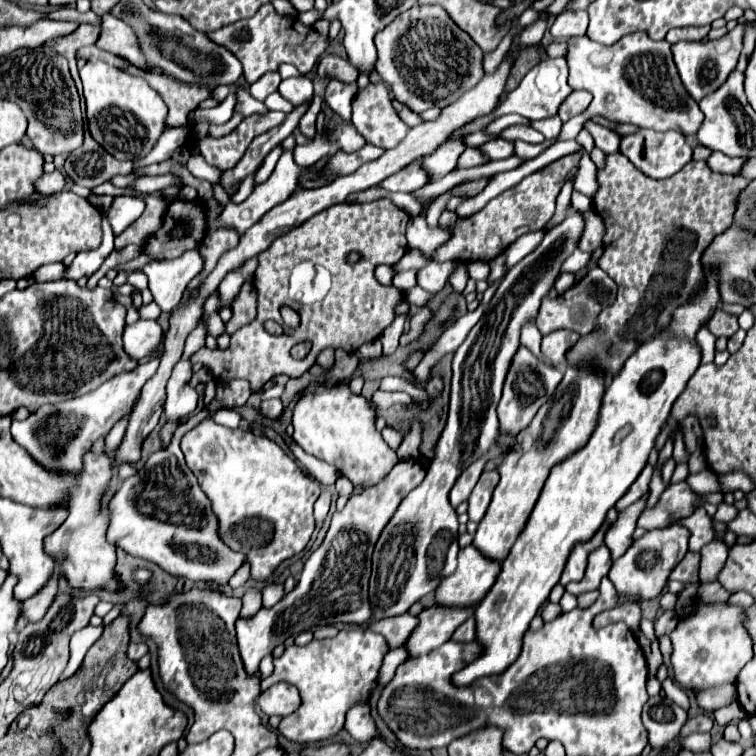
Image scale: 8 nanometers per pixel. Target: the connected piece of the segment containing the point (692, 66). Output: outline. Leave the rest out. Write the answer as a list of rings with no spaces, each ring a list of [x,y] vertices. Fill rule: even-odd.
[[[738,25],[724,39],[718,39],[718,41],[700,41],[700,43],[680,41],[680,43],[672,45],[674,63],[678,67],[680,79],[686,87],[686,91],[694,97],[694,101],[700,101],[704,95],[708,95],[716,87],[720,87],[720,83],[724,83],[724,79],[728,79],[728,75],[734,71],[734,67],[738,63],[738,57],[742,51],[742,37],[744,37],[744,27]]]

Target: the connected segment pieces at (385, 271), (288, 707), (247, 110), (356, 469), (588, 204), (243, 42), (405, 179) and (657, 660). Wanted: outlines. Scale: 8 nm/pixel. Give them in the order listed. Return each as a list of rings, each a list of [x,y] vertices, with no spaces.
[[[380,265],[380,267],[376,267],[376,279],[378,279],[380,285],[386,285],[386,287],[392,285],[394,275],[396,275],[396,271],[394,271],[392,267],[388,267],[388,265]]]
[[[274,683],[258,697],[258,705],[266,715],[286,717],[300,707],[300,695],[294,685],[288,683]]]
[[[236,87],[236,95],[238,95],[238,111],[242,111],[246,117],[250,115],[264,115],[266,113],[266,105],[252,99],[250,93],[244,87]]]
[[[320,381],[308,385],[302,391],[300,401],[294,407],[294,441],[316,459],[334,465],[354,485],[370,487],[388,475],[398,463],[396,451],[392,451],[382,435],[374,427],[376,407],[362,395],[354,395],[346,385],[324,387]]]
[[[574,189],[571,194],[571,204],[575,210],[579,211],[588,211],[588,209],[594,209],[592,199],[578,191],[575,191]]]
[[[270,3],[262,5],[254,17],[240,19],[236,23],[224,25],[222,29],[210,31],[206,35],[208,35],[210,41],[226,47],[232,55],[238,57],[238,61],[242,63],[244,79],[246,79],[248,85],[256,83],[268,71],[278,71],[278,67],[282,63],[292,63],[300,73],[308,73],[308,71],[314,69],[316,61],[324,55],[324,51],[328,47],[326,35],[318,33],[316,29],[312,29],[312,27],[308,27],[300,21],[298,33],[296,17],[278,15]]]
[[[416,161],[416,163],[410,163],[408,167],[404,167],[402,171],[398,171],[396,175],[390,175],[388,179],[384,179],[384,183],[380,183],[380,187],[386,191],[412,193],[428,183],[430,183],[430,177],[424,171],[422,161]]]
[[[656,640],[651,643],[650,657],[648,657],[648,667],[650,667],[650,677],[656,675],[656,669],[662,665],[662,655],[660,655],[659,642]]]

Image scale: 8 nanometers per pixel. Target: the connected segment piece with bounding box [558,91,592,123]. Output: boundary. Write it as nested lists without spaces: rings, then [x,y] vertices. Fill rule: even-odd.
[[[572,91],[572,95],[568,95],[568,99],[560,105],[560,111],[558,111],[562,123],[566,123],[574,115],[584,113],[590,101],[592,101],[592,95],[588,95],[586,91]]]

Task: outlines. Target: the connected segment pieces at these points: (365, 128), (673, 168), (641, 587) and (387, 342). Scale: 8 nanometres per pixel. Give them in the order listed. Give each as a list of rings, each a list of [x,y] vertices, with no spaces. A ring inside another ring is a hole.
[[[370,83],[352,99],[352,125],[372,145],[392,149],[408,133],[408,125],[392,107],[384,83]]]
[[[640,129],[632,135],[620,137],[620,149],[618,151],[624,157],[628,157],[628,161],[638,171],[642,171],[646,177],[652,177],[652,179],[666,179],[666,177],[678,173],[692,159],[692,147],[686,143],[686,137],[678,131],[658,133],[652,129]]]
[[[670,525],[664,529],[652,529],[644,537],[634,541],[634,545],[620,559],[616,559],[612,563],[612,569],[608,573],[608,579],[616,587],[618,597],[636,597],[638,603],[652,601],[652,599],[660,597],[666,587],[668,575],[672,573],[672,569],[682,561],[682,557],[688,551],[688,539],[690,539],[690,531],[684,525]],[[666,543],[668,543],[668,547],[674,545],[672,547],[674,551],[668,553],[668,565],[662,557],[662,549]]]
[[[402,315],[400,319],[394,319],[394,323],[388,326],[379,339],[383,347],[383,354],[388,356],[394,353],[399,346],[400,335],[404,331],[404,323],[408,321],[408,315]]]

